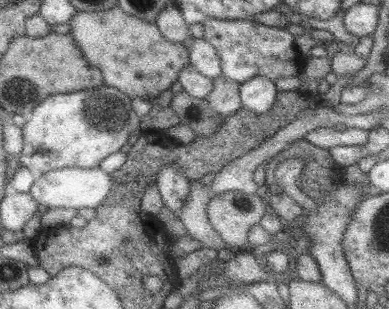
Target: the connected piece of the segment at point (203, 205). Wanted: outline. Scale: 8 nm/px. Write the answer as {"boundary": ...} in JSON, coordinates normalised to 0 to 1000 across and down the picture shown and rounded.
{"boundary":[[[509,586],[491,589],[483,654],[478,667],[468,667],[458,699],[494,773],[514,780],[524,803],[545,803],[581,825],[594,819],[596,806],[571,780],[560,751],[540,725],[535,618],[540,618],[540,602],[514,595]]]}

